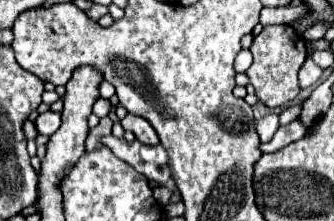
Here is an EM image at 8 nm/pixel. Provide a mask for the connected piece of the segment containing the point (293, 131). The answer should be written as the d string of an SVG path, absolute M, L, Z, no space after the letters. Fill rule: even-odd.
M292 121L290 125L280 127L280 129L276 131L274 139L270 139L268 143L262 143L262 145L260 145L260 151L262 151L262 153L274 153L274 151L286 147L288 143L302 139L304 133L306 133L306 127L304 127L300 121Z

